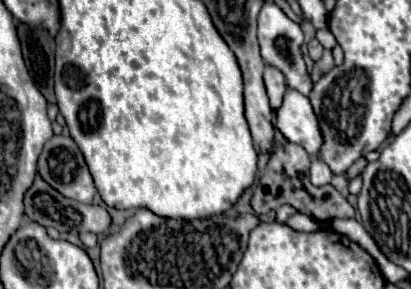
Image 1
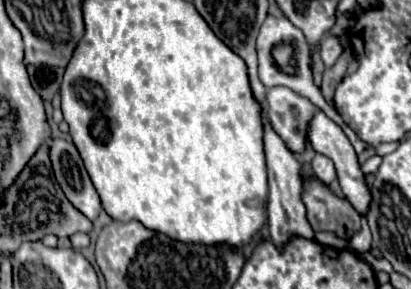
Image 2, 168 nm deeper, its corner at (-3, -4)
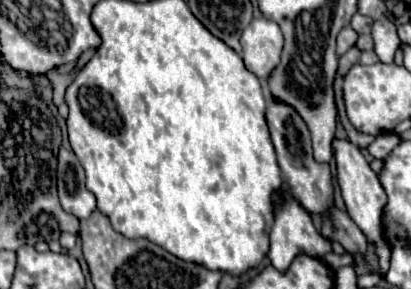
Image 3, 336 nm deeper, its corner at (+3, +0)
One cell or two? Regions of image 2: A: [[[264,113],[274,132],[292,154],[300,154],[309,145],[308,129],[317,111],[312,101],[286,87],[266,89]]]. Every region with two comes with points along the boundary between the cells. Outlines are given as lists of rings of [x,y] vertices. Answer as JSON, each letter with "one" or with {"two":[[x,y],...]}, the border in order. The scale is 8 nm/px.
{"A":"one"}

